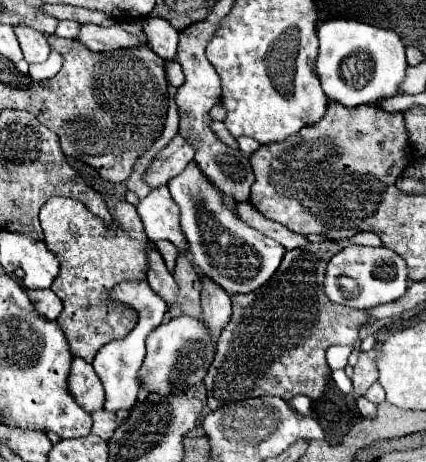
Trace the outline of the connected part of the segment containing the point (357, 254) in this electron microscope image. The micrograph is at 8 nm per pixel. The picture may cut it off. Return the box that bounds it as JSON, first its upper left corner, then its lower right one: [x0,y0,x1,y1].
[325,245,409,309]

